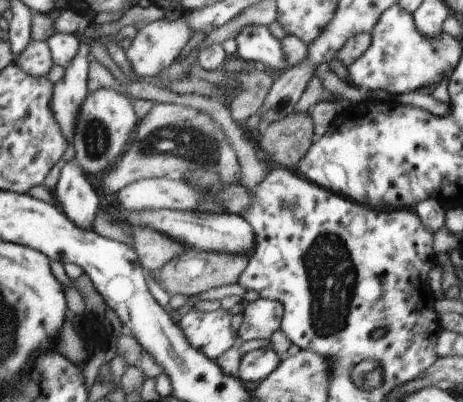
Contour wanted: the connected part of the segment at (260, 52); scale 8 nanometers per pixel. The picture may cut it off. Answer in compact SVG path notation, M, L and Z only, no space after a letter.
M251 25L243 27L236 37L238 57L245 61L255 61L273 71L283 71L289 67L281 40L271 35L268 26Z

